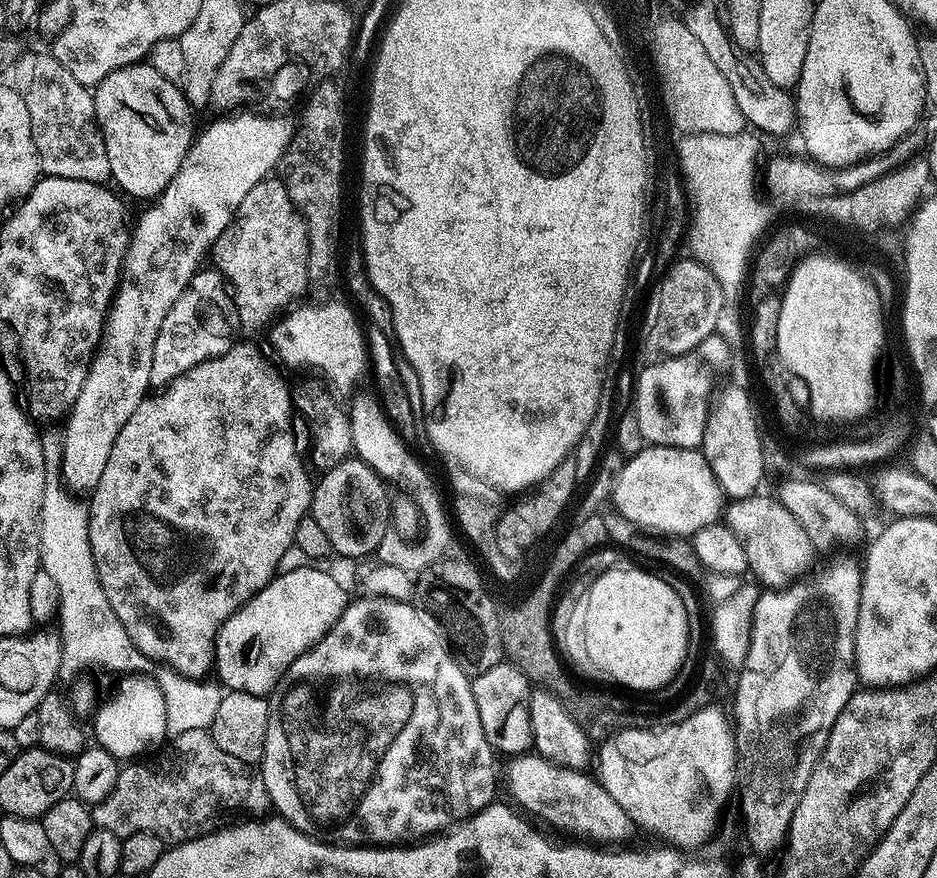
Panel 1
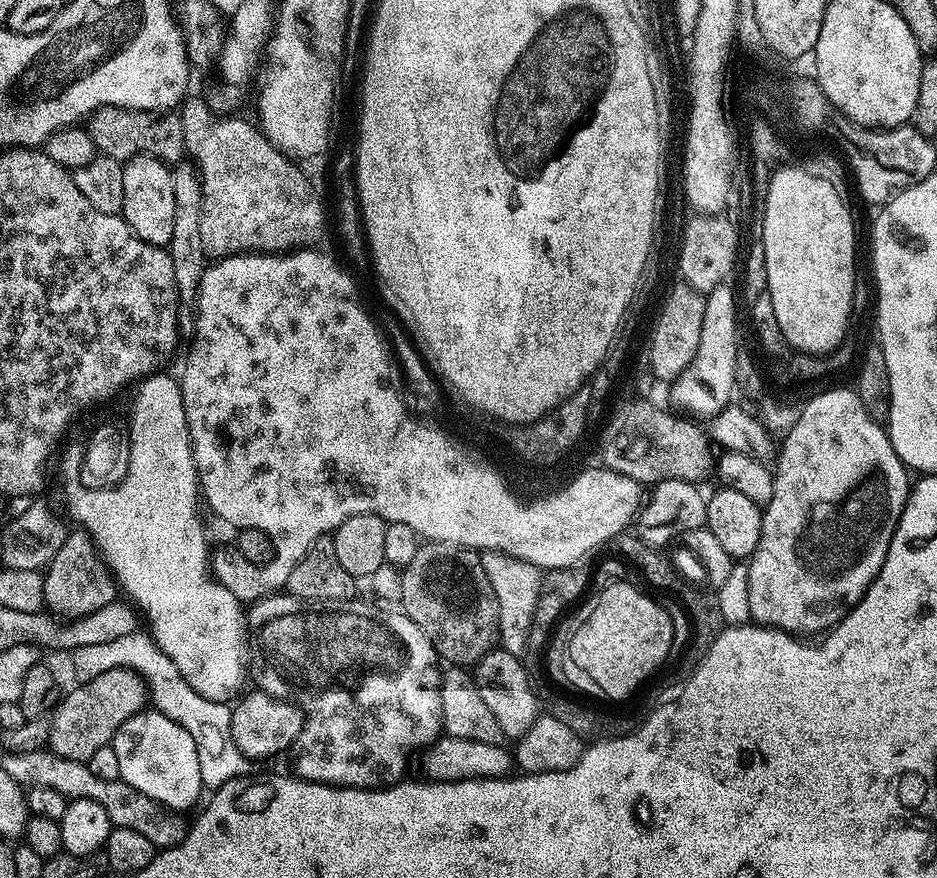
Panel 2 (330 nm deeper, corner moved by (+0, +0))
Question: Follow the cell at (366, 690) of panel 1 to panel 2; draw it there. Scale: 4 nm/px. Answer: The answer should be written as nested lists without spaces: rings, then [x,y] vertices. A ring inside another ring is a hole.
[[[277,594],[265,596],[263,600],[255,601],[247,609],[246,623],[250,633],[250,676],[251,679],[252,676],[256,679],[255,687],[261,692],[270,694],[276,700],[286,700],[289,704],[296,705],[304,714],[304,729],[298,734],[294,745],[294,753],[296,752],[294,772],[301,780],[313,780],[316,784],[335,784],[338,788],[377,790],[401,783],[405,779],[404,771],[408,768],[408,759],[419,748],[421,750],[431,748],[444,732],[442,690],[440,689],[442,668],[438,663],[436,647],[432,645],[428,635],[404,611],[372,604],[363,604],[360,598],[309,602],[300,600],[296,596]]]

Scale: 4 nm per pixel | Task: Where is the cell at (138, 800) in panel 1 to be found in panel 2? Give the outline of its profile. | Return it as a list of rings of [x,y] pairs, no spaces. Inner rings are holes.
[[[41,750],[39,752],[27,752],[18,754],[16,752],[7,753],[3,757],[2,766],[14,782],[22,786],[33,788],[34,786],[50,786],[58,790],[58,794],[67,796],[69,800],[81,800],[90,798],[90,802],[98,802],[102,810],[106,810],[106,818],[110,818],[113,828],[125,828],[135,830],[145,838],[150,838],[150,842],[157,850],[175,848],[186,838],[190,827],[189,821],[183,820],[179,811],[159,804],[154,798],[146,798],[134,786],[130,786],[125,780],[107,780],[106,778],[94,778],[90,774],[87,763],[83,760],[71,760],[62,758],[57,752],[51,750]]]

